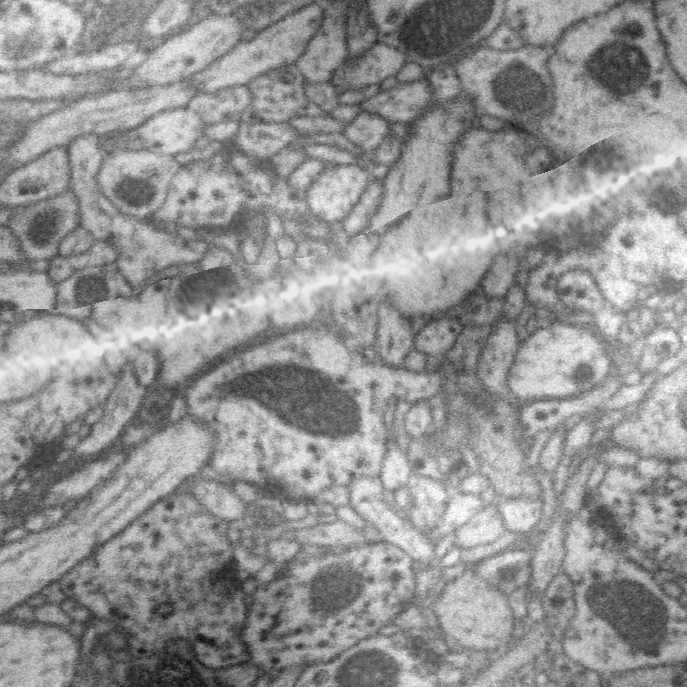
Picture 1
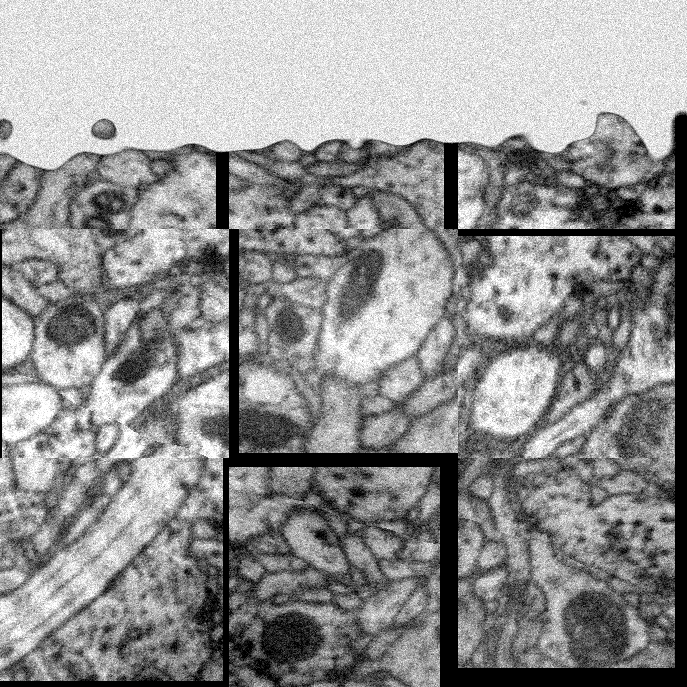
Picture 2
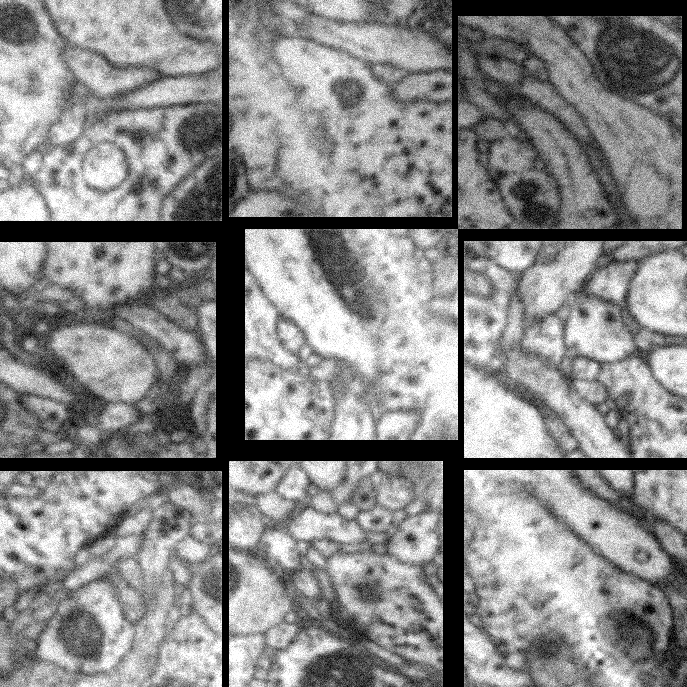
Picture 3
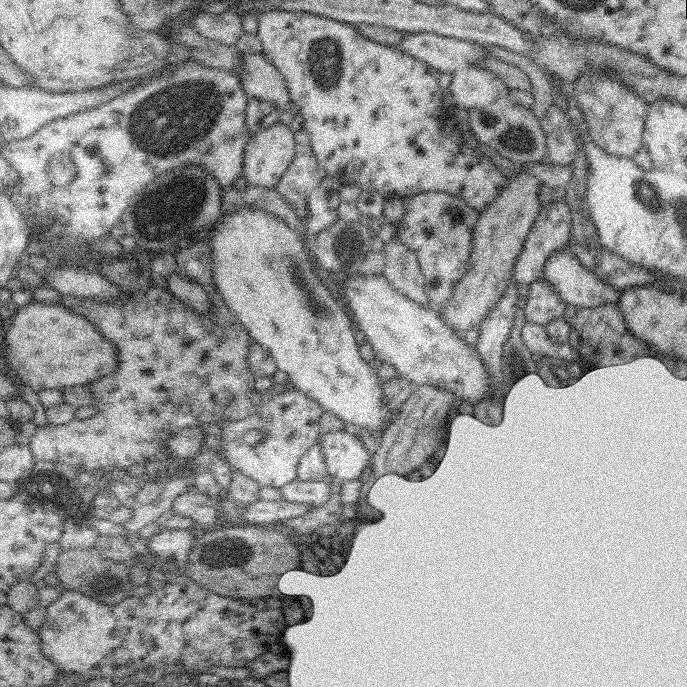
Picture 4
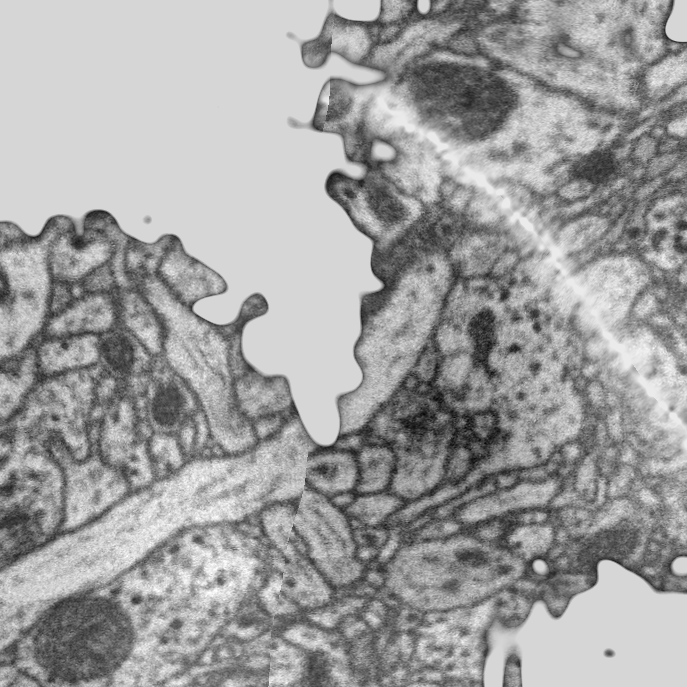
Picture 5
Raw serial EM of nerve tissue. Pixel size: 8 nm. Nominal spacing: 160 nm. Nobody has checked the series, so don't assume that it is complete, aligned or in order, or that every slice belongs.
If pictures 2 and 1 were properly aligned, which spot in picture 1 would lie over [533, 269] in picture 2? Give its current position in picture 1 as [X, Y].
[603, 253]

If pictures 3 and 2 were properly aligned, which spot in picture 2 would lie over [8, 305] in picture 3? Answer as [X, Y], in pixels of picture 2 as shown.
[618, 294]

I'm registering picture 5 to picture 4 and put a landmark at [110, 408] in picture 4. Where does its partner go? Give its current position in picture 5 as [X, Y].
[560, 384]

